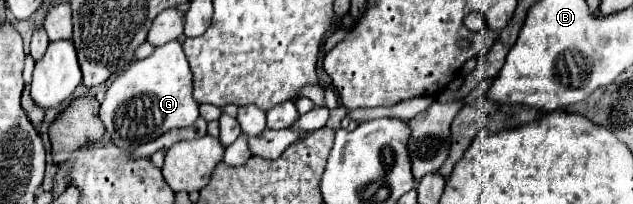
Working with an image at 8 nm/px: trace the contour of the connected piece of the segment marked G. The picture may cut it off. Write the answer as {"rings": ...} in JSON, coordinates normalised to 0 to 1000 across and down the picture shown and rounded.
{"rings":[[[265,201],[262,221],[246,230],[246,250],[237,279],[209,299],[186,363],[174,436],[167,446],[167,475],[158,515],[158,583],[164,593],[177,701],[190,730],[202,711],[205,721],[202,740],[212,740],[212,721],[250,681],[253,662],[259,662],[275,623],[300,623],[313,583],[313,505],[306,505],[303,485],[303,348],[291,279],[288,221],[281,201]]]}

